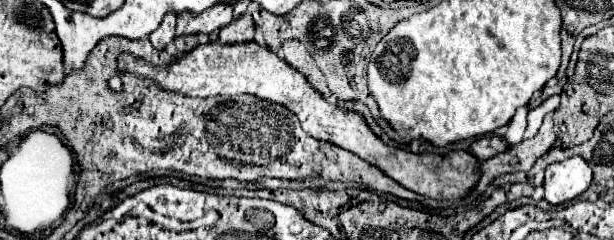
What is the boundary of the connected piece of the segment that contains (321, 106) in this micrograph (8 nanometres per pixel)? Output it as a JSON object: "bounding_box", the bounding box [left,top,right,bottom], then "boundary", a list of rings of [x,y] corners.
{"bounding_box":[118,40,480,200],"boundary":[[[254,40],[248,44],[220,44],[220,42],[198,44],[190,52],[176,56],[176,60],[172,60],[166,66],[148,64],[146,60],[140,60],[138,56],[122,52],[118,64],[120,64],[120,72],[132,72],[134,76],[150,78],[158,86],[172,90],[172,92],[180,92],[184,96],[208,98],[208,96],[218,96],[218,94],[228,94],[228,96],[252,94],[262,100],[284,104],[290,112],[298,116],[302,128],[312,138],[320,138],[348,152],[354,152],[368,164],[380,168],[384,174],[388,174],[392,180],[396,180],[404,188],[430,196],[434,200],[464,198],[474,188],[480,176],[480,162],[472,158],[472,154],[466,150],[454,150],[444,156],[430,154],[430,152],[414,154],[410,150],[400,150],[400,148],[392,148],[384,144],[370,130],[362,114],[330,104],[320,92],[312,88],[312,84],[308,84],[304,74],[294,70],[286,60],[280,60],[270,48],[260,46]]]}

